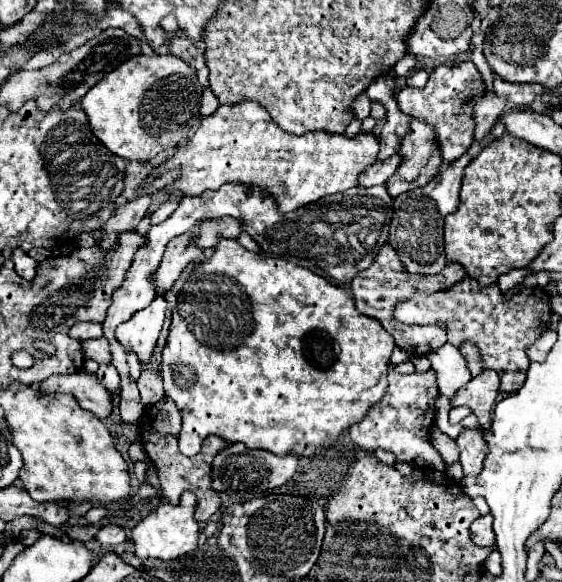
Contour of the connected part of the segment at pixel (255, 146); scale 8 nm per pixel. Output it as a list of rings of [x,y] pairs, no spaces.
[[[244,101],[242,105],[220,105],[220,107],[216,109],[216,113],[204,117],[204,119],[200,121],[200,127],[198,127],[196,133],[192,135],[192,139],[190,139],[184,147],[178,147],[176,153],[174,153],[170,159],[166,159],[166,161],[156,169],[156,173],[150,175],[150,177],[144,181],[144,185],[146,185],[146,187],[152,185],[152,183],[154,183],[152,179],[156,179],[156,177],[160,177],[160,175],[164,175],[164,173],[168,173],[168,171],[180,171],[178,177],[170,183],[170,187],[164,189],[164,193],[166,193],[168,197],[194,197],[194,195],[200,195],[200,193],[206,191],[206,189],[220,189],[224,183],[244,183],[244,185],[258,187],[258,189],[270,193],[270,195],[274,197],[274,201],[276,201],[278,211],[280,211],[280,213],[290,213],[290,211],[296,211],[298,207],[308,205],[308,203],[314,203],[314,201],[318,201],[318,199],[322,199],[322,197],[326,197],[326,195],[342,193],[342,191],[346,191],[346,189],[350,189],[350,187],[356,187],[358,175],[360,175],[362,171],[366,171],[366,169],[376,161],[376,155],[378,155],[378,139],[376,139],[372,133],[360,131],[352,141],[348,141],[348,139],[342,137],[342,135],[332,135],[332,133],[324,133],[324,131],[312,131],[312,133],[306,133],[306,135],[302,135],[302,137],[294,137],[292,133],[282,131],[282,129],[270,119],[270,115],[268,115],[268,111],[266,111],[264,107],[256,105],[254,101]]]

